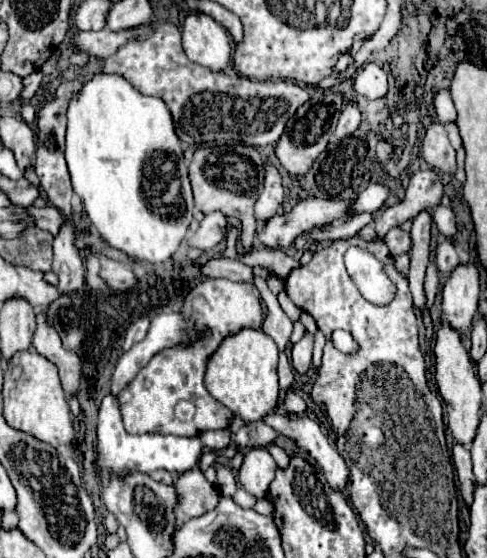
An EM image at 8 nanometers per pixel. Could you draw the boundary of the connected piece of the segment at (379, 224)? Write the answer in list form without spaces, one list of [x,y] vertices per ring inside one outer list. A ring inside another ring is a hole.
[[[419,170],[411,176],[405,198],[383,210],[381,216],[375,220],[375,232],[379,238],[383,238],[389,228],[401,226],[405,220],[413,220],[421,210],[435,208],[445,194],[445,186],[441,182],[439,172],[431,170]]]

